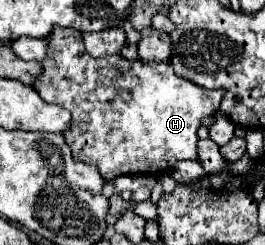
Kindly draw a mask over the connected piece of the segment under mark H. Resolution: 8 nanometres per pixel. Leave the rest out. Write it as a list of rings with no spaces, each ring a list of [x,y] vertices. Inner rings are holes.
[[[54,28],[48,36],[48,56],[42,60],[44,74],[36,80],[34,88],[42,100],[64,106],[72,114],[72,128],[64,134],[66,144],[72,148],[72,158],[78,162],[94,164],[104,180],[114,180],[120,174],[162,174],[180,160],[196,160],[198,128],[202,120],[220,110],[224,90],[208,90],[190,80],[176,76],[172,64],[144,64],[142,60],[130,62],[122,56],[92,58],[88,56],[82,34],[74,28]]]

